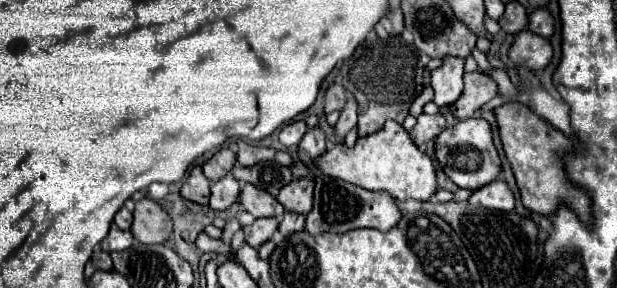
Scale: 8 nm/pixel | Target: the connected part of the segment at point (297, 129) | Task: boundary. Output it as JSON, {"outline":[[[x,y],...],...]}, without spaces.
{"outline":[[[295,120],[295,122],[291,122],[291,124],[287,124],[287,126],[281,128],[279,142],[283,146],[287,146],[287,148],[289,146],[295,146],[295,144],[301,142],[301,138],[303,138],[305,132],[307,132],[307,124],[303,120]]]}

